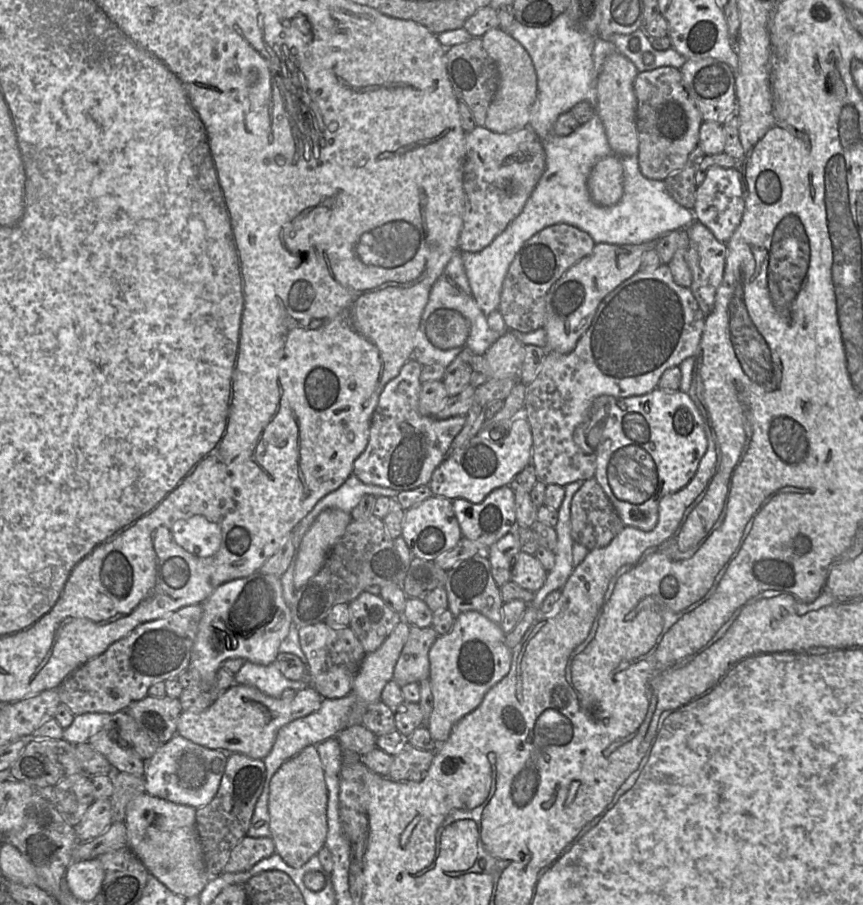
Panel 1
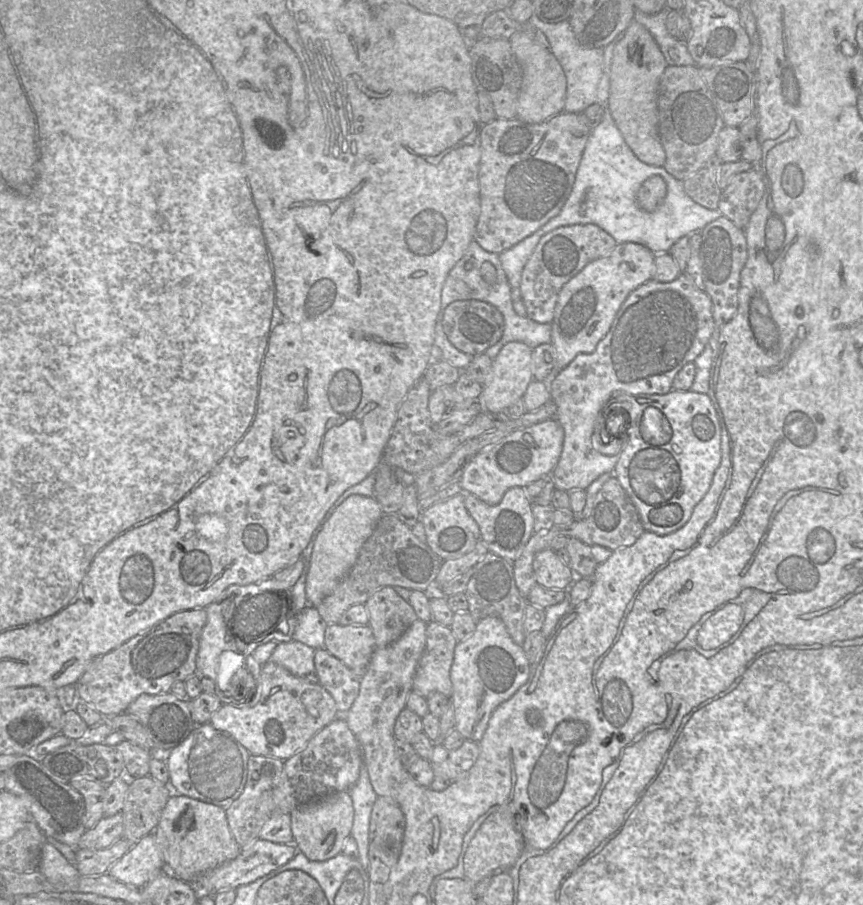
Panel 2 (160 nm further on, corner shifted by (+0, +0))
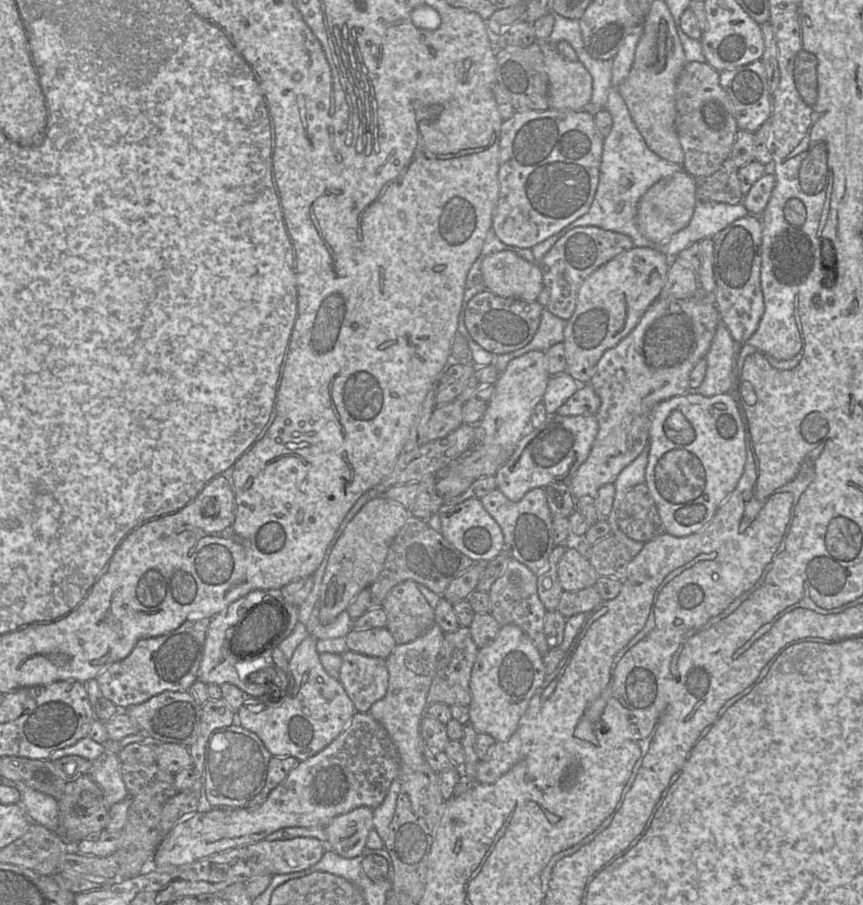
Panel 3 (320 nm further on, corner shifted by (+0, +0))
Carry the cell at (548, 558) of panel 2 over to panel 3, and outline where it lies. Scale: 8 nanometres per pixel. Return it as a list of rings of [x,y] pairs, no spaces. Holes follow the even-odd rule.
[[[574,548],[566,549],[557,564],[557,575],[564,591],[594,587],[599,576],[588,558]]]

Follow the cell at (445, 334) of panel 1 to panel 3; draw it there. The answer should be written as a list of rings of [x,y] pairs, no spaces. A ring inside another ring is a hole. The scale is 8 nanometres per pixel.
[[[485,289],[464,308],[464,324],[470,337],[486,351],[495,355],[512,352],[526,346],[535,336],[545,307],[537,301],[501,297]]]

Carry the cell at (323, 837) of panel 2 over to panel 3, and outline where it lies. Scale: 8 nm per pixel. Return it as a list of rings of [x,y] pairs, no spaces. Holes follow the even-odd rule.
[[[358,807],[335,817],[325,828],[327,851],[345,858],[362,854],[373,830],[373,809]]]

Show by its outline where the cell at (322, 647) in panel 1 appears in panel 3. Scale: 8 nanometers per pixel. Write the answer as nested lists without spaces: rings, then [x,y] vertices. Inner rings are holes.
[[[386,628],[351,629],[345,639],[349,651],[383,659],[397,646]]]

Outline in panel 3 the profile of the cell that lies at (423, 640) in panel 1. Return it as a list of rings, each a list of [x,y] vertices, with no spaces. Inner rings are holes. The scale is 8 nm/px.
[[[460,627],[454,632],[444,633],[435,674],[427,695],[428,705],[434,703],[448,706],[462,705],[464,707],[470,705],[470,679],[478,650],[479,647],[473,641],[468,627]]]

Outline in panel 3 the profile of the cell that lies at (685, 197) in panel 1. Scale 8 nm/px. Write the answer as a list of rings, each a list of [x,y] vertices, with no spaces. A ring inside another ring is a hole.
[[[731,159],[725,160],[713,174],[697,179],[698,201],[741,204],[744,193],[738,178],[738,168]]]

